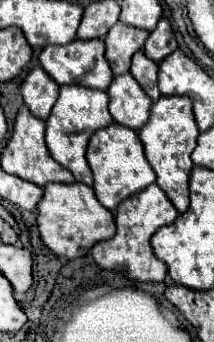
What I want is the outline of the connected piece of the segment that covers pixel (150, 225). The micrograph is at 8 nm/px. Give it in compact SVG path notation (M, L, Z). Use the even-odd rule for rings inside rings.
M151 184L139 194L133 194L127 198L115 212L115 222L117 222L117 234L107 240L107 242L97 242L91 250L95 262L105 268L105 270L127 270L133 280L141 282L163 282L167 276L167 264L161 262L149 244L151 236L157 232L157 228L171 224L177 218L177 208L171 204L167 194L157 186Z

